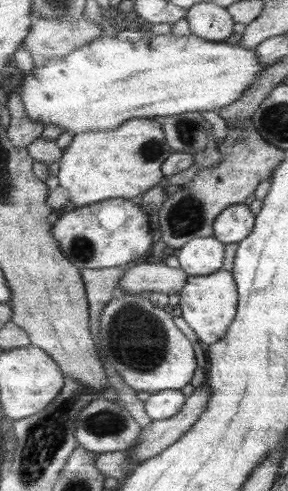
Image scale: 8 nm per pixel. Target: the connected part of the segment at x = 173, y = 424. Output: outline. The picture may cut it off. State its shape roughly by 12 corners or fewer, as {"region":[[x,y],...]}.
{"region":[[201,385],[178,416],[144,428],[132,450],[140,465],[180,441],[207,412],[214,392]]}

